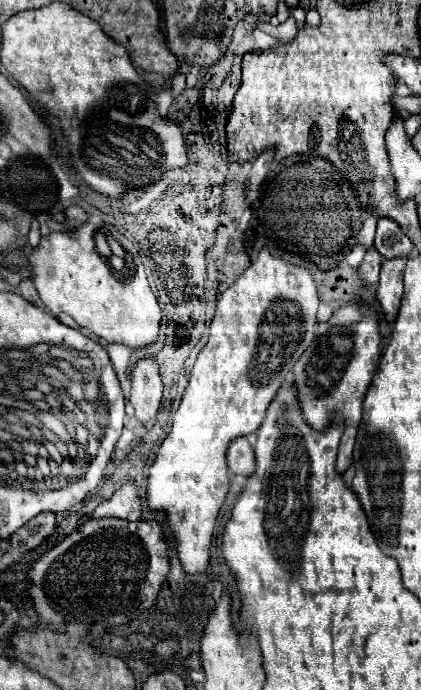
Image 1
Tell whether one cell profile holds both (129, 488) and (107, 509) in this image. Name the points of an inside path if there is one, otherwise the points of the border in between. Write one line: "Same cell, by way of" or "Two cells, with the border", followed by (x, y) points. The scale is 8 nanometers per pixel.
Same cell, by way of (117, 499)

